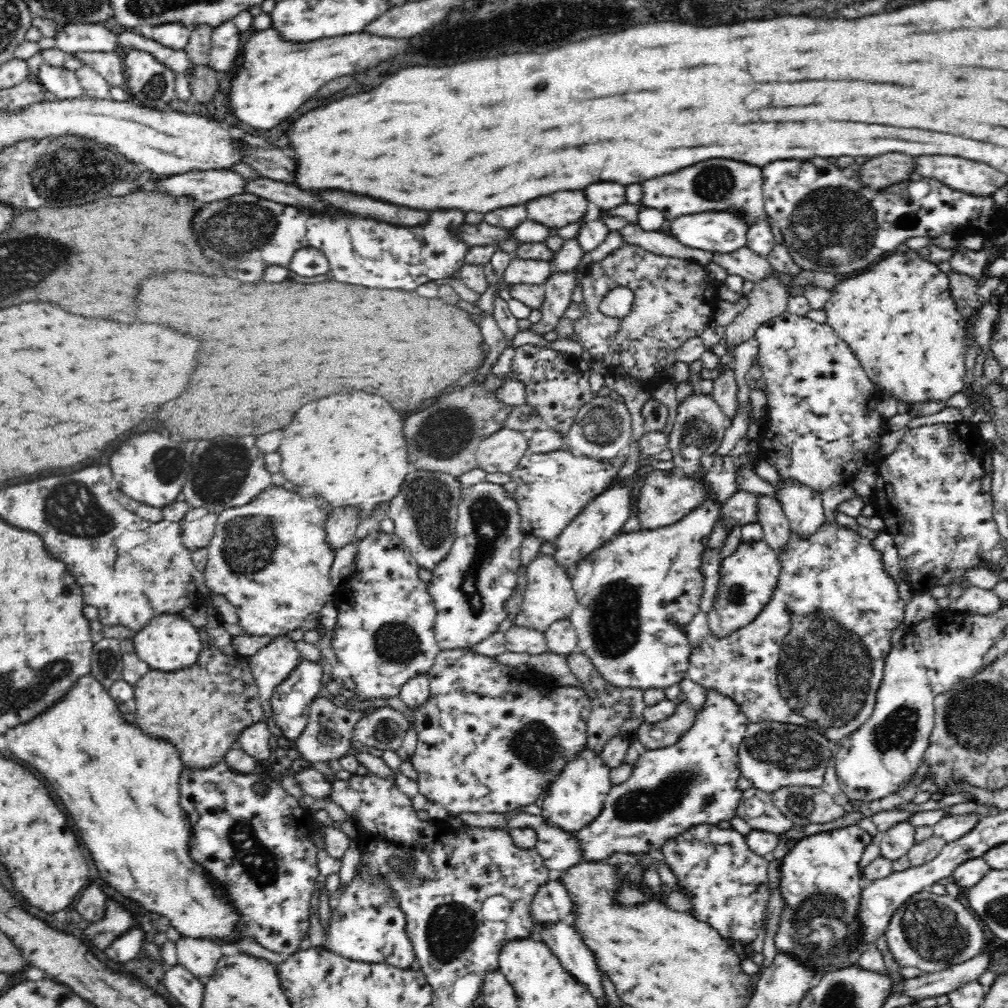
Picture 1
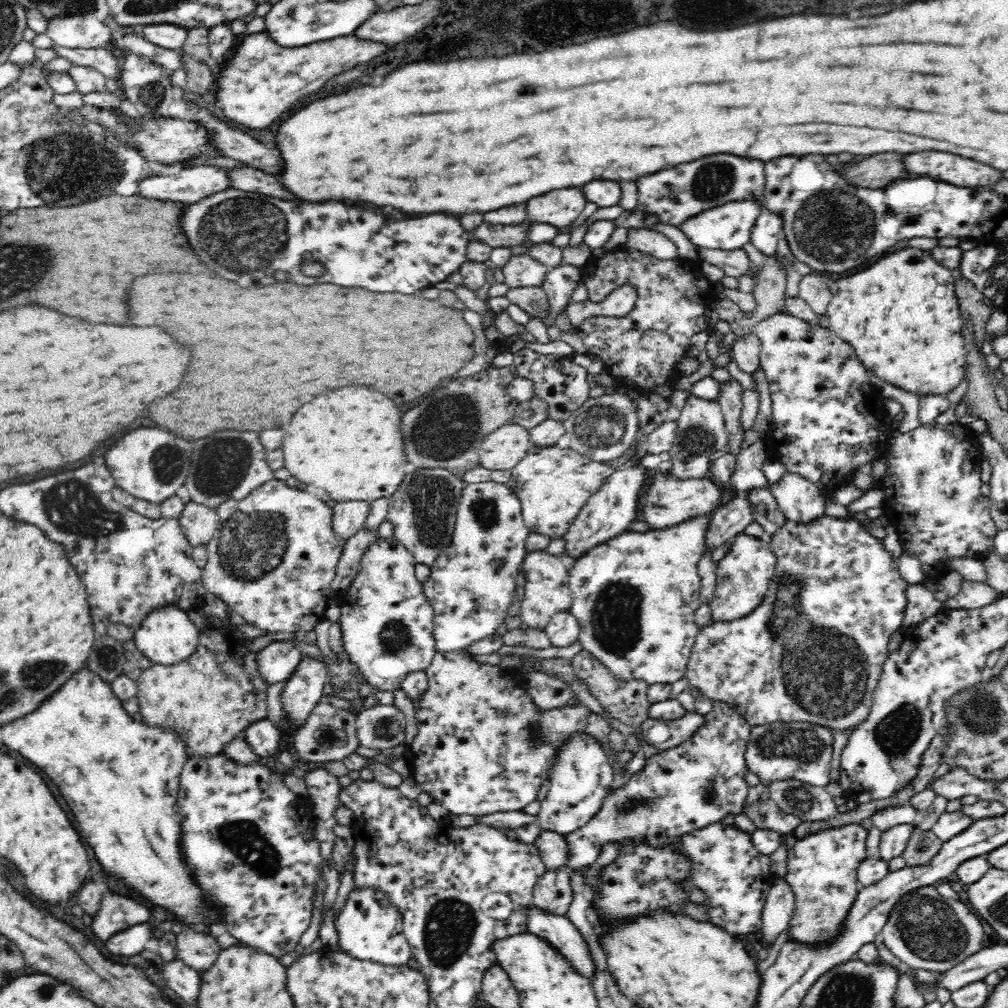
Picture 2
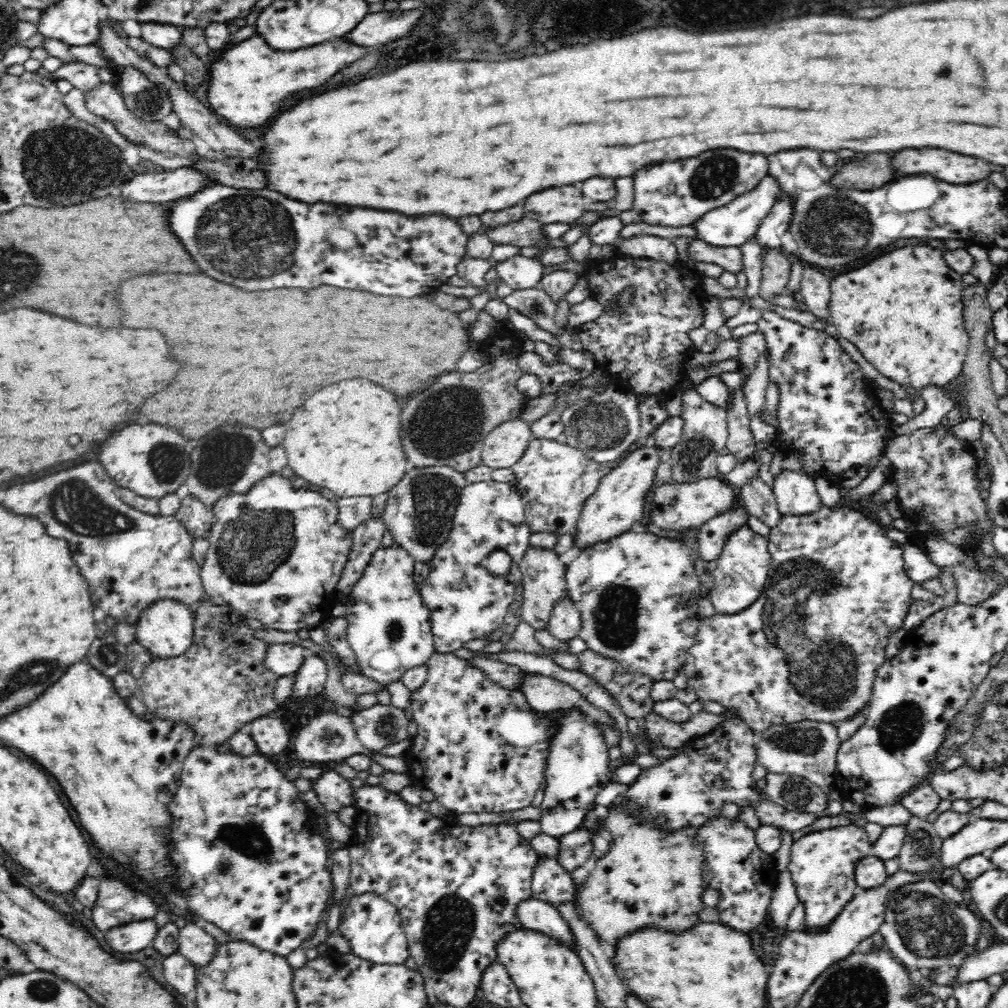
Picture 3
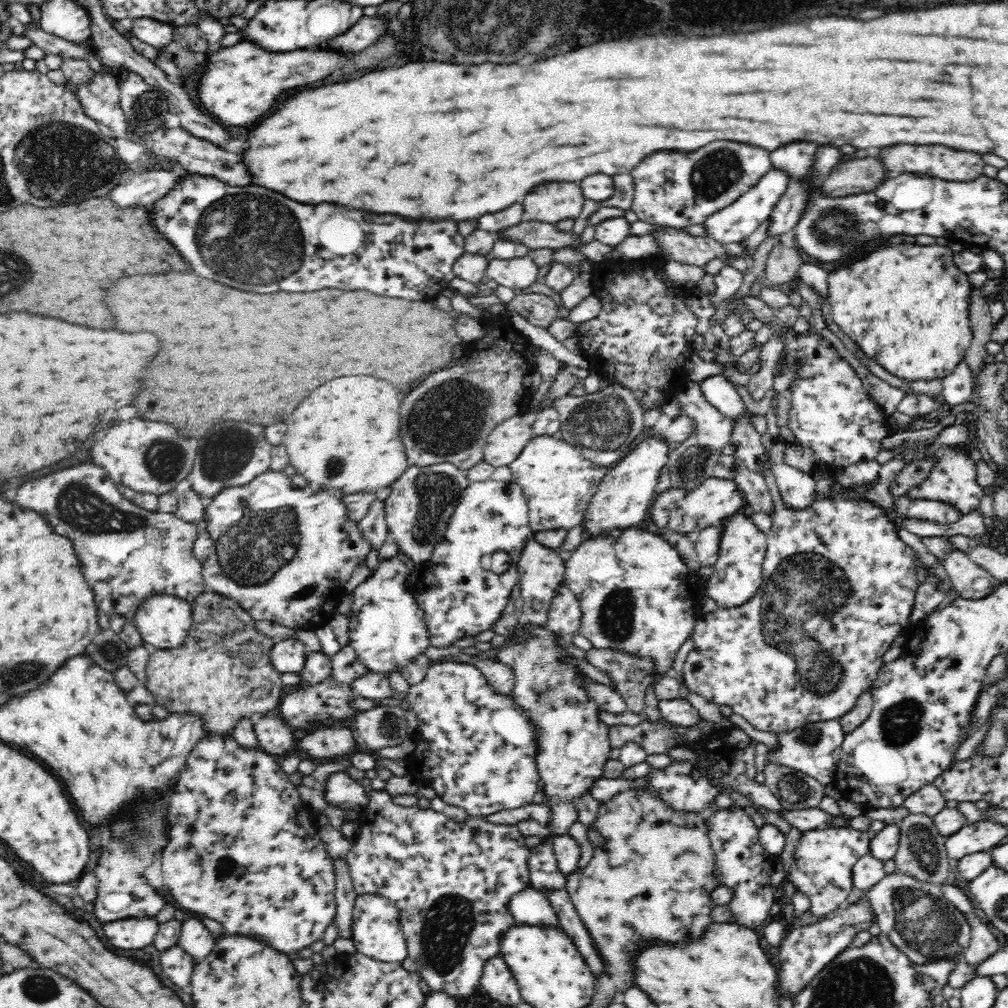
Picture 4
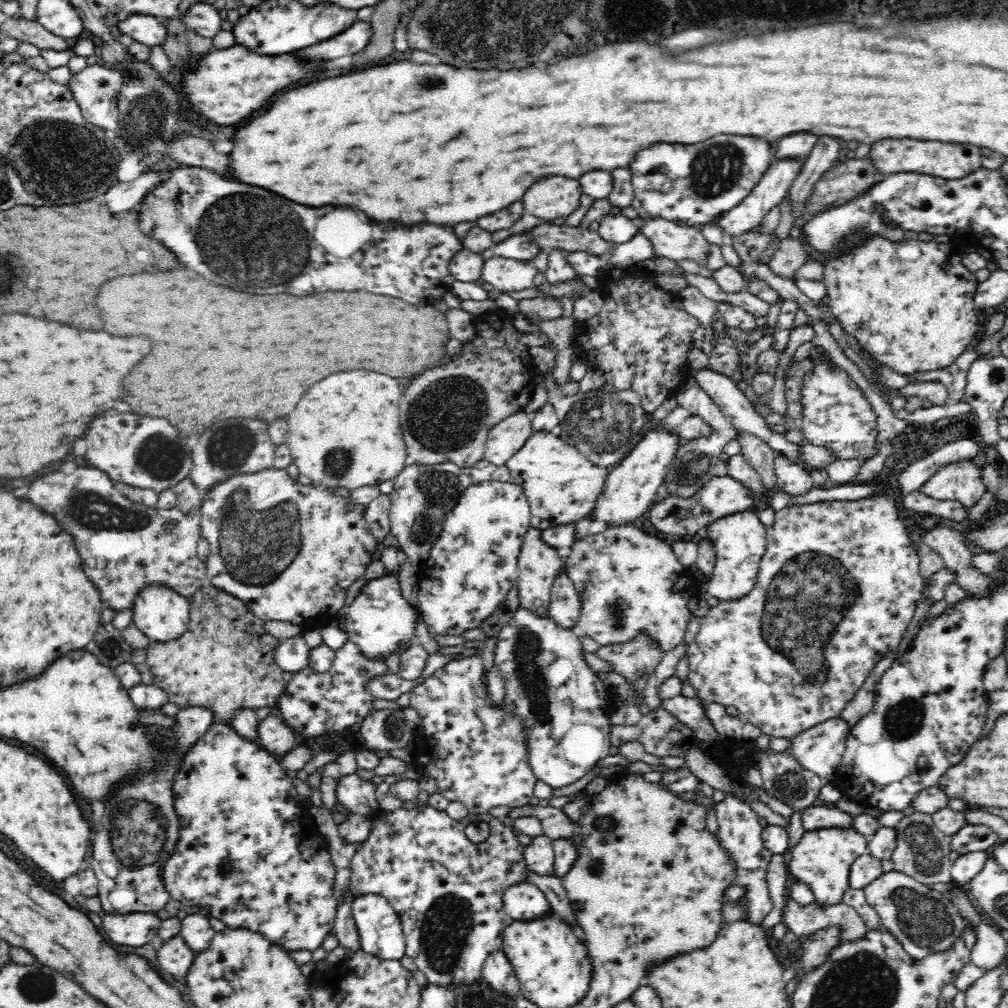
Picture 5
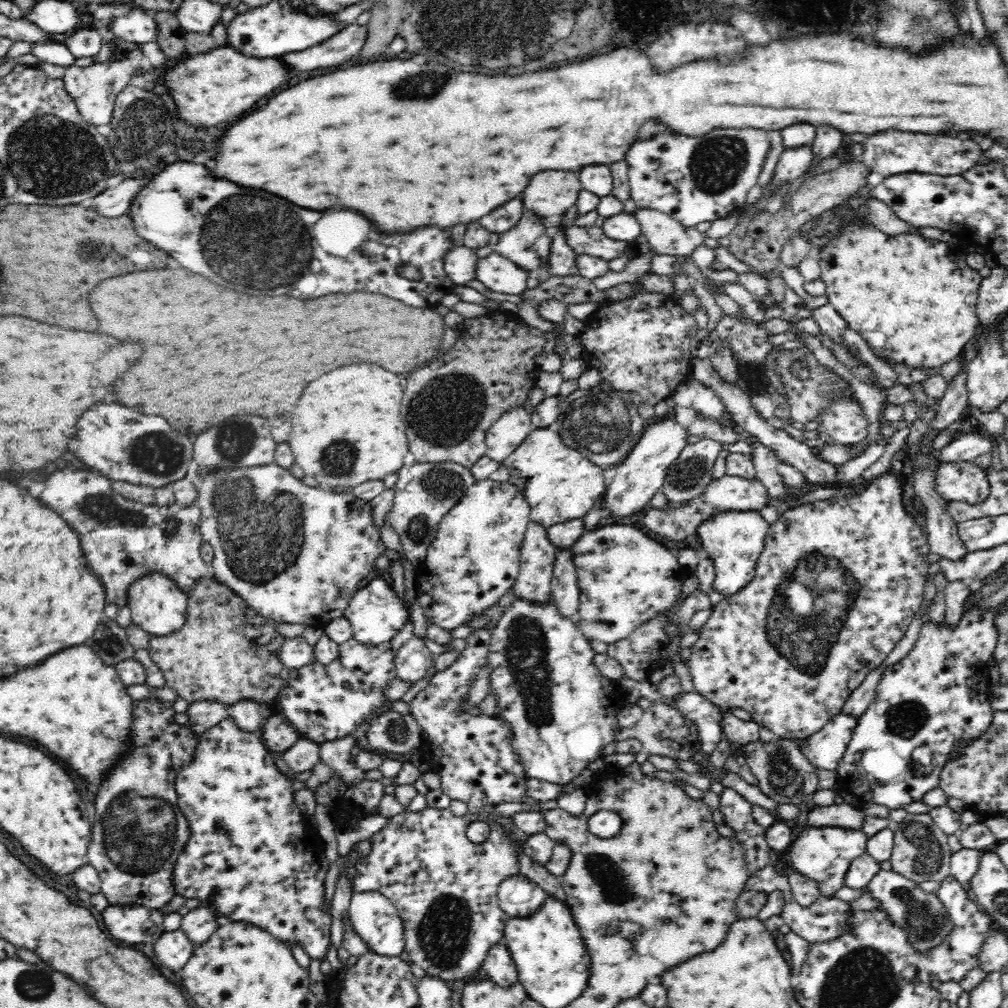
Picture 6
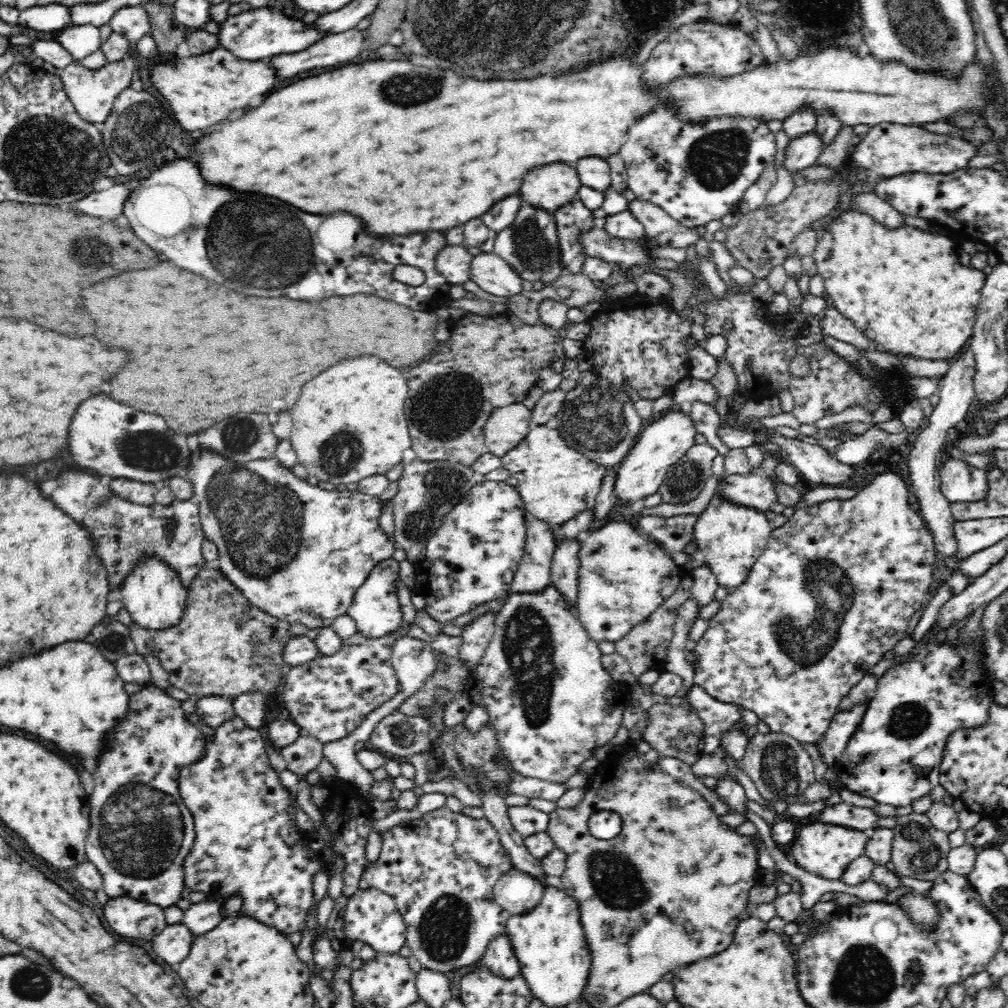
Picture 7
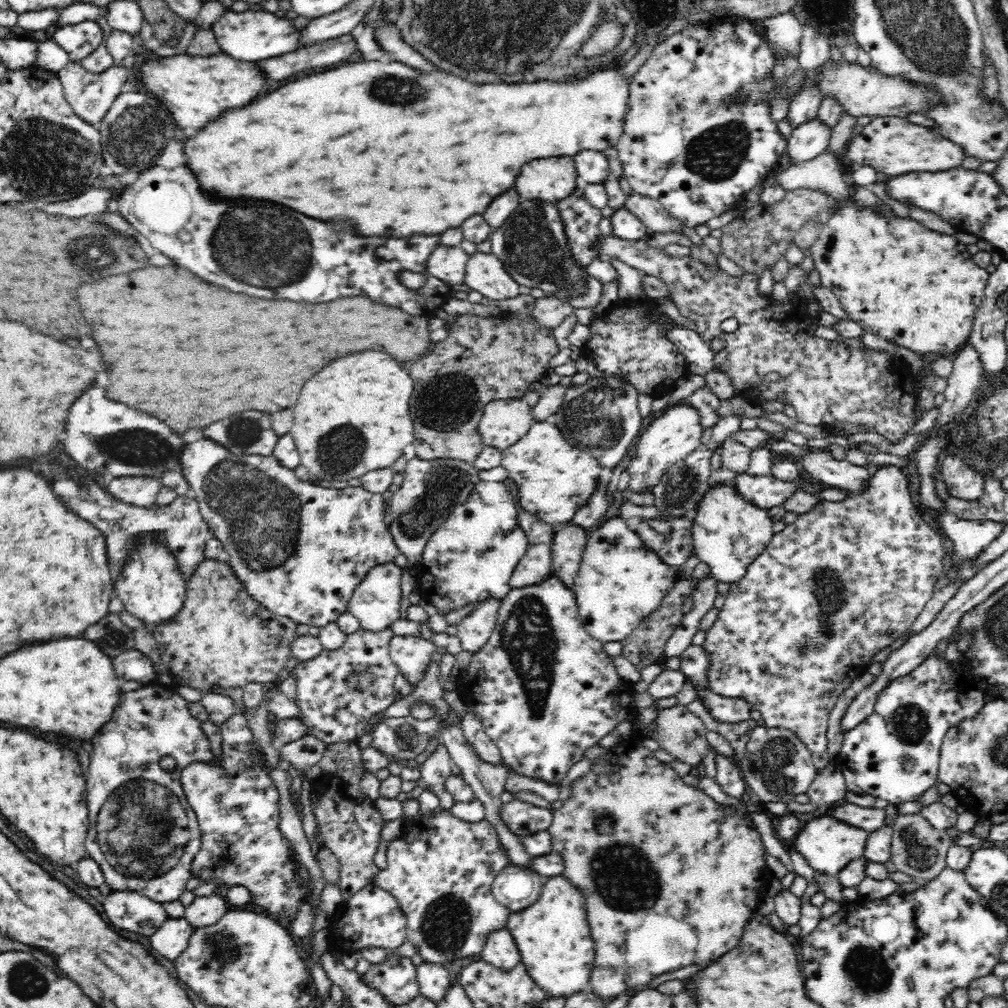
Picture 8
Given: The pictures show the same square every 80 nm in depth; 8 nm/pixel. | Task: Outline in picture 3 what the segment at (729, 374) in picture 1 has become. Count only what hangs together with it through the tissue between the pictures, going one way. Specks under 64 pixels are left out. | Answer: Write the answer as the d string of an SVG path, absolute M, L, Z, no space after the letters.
M736 388L728 396L726 420L728 423L727 449L739 461L748 460L754 456L754 438L750 431L747 403L742 388Z

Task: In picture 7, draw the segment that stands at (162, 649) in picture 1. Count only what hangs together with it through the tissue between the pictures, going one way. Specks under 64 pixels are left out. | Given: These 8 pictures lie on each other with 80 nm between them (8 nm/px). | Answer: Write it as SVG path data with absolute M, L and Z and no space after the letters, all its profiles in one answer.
M156 557L140 561L119 586L122 594L123 607L131 614L133 623L149 629L168 630L180 624L184 618L184 610L187 603L187 590L182 586L180 577L172 571L172 567Z

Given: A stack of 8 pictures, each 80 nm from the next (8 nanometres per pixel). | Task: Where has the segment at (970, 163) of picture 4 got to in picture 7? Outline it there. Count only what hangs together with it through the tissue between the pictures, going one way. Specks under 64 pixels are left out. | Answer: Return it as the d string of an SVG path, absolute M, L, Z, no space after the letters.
M878 124L868 130L868 134L862 138L858 148L849 150L849 159L858 163L860 167L880 173L885 178L904 175L910 172L924 172L932 175L944 175L969 167L969 163L978 154L978 146L960 138L932 134L924 128L916 126L902 126L902 124Z

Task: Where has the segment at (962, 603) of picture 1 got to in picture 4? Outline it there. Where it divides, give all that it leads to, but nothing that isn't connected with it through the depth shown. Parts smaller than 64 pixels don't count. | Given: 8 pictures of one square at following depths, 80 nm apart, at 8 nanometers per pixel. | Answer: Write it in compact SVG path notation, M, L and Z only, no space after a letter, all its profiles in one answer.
M954 549L943 565L952 588L966 600L978 600L992 594L1001 583L989 572L976 565L961 550Z

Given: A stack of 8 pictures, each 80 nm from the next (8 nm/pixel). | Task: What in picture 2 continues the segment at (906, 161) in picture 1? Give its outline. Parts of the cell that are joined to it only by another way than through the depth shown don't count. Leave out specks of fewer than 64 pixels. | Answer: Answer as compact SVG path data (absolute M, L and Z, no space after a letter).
M878 154L868 156L858 162L858 166L850 166L844 174L846 180L864 188L884 188L898 178L908 178L908 172L902 162L902 154Z

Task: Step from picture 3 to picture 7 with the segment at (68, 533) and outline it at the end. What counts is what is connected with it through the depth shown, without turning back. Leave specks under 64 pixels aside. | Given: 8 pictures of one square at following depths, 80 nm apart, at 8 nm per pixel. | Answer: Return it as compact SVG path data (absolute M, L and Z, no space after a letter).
M62 472L58 476L58 488L52 492L52 500L62 512L86 528L88 539L96 548L94 554L106 569L110 592L119 590L122 581L144 559L156 557L164 561L180 577L186 590L207 564L201 549L205 536L199 506L192 501L175 499L169 505L136 504L114 493L107 479L84 472Z

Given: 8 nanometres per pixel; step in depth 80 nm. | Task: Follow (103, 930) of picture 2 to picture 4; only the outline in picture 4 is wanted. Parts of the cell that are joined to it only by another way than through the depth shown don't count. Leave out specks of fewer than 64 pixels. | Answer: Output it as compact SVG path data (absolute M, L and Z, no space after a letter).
M168 794L155 799L142 799L133 808L135 819L120 819L112 828L106 829L110 833L110 844L102 848L98 866L94 870L98 876L98 898L94 901L94 916L98 918L98 922L108 924L122 918L154 917L164 908L164 897L148 884L144 870L162 856L164 846L169 841L167 799Z

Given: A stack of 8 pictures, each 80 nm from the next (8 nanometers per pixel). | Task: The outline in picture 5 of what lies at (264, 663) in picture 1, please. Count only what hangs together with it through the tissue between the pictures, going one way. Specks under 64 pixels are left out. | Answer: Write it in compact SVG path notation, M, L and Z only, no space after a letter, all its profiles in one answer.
M301 636L279 642L274 652L274 660L283 672L296 673L308 667L310 648Z

